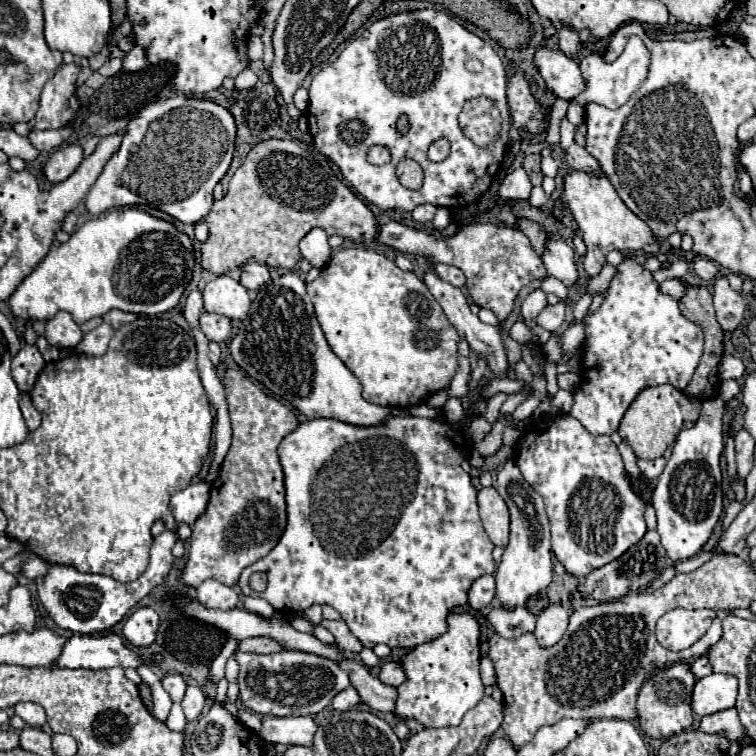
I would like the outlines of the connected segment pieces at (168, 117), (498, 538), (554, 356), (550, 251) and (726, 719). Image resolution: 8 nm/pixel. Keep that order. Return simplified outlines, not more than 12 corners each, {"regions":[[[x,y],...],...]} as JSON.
{"regions":[[[174,94],[122,130],[90,214],[200,222],[230,168],[232,112]],[[494,488],[478,492],[478,508],[486,534],[504,548],[510,514]],[[552,334],[542,346],[548,362],[558,362],[562,348],[558,336]],[[548,238],[542,262],[548,276],[566,286],[576,282],[574,250]],[[736,708],[704,716],[700,730],[742,744],[748,738]]]}

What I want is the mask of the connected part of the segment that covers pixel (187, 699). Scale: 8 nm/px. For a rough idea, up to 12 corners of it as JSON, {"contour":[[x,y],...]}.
{"contour":[[188,686],[182,708],[194,722],[204,708],[206,696],[198,686]]}

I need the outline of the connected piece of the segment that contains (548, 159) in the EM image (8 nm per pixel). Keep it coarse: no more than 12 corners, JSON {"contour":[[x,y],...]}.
{"contour":[[551,148],[542,150],[544,176],[558,174],[558,164],[552,160]]}

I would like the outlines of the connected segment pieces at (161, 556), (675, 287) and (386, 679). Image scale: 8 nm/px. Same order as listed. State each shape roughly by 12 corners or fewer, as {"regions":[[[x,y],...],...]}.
{"regions":[[[176,530],[154,538],[134,582],[50,566],[36,580],[74,634],[112,630],[172,569]],[[678,278],[664,280],[660,290],[674,296],[684,296],[686,282]],[[384,662],[378,676],[384,684],[400,686],[404,670],[400,662]]]}

